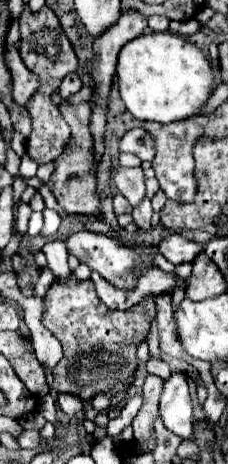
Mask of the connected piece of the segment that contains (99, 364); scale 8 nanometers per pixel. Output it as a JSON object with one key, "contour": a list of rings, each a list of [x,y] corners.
{"contour":[[[73,274],[67,278],[67,284],[63,280],[55,280],[51,288],[47,290],[45,296],[45,314],[43,314],[43,324],[53,332],[53,336],[61,342],[63,346],[63,358],[59,364],[53,368],[53,384],[51,390],[63,392],[63,394],[73,394],[81,400],[91,400],[93,396],[107,392],[111,386],[119,382],[127,382],[129,378],[135,376],[135,370],[139,366],[137,360],[137,346],[141,340],[147,338],[151,320],[155,318],[155,302],[145,300],[131,310],[119,312],[119,310],[109,310],[97,296],[95,286],[91,280],[79,282]]]}

